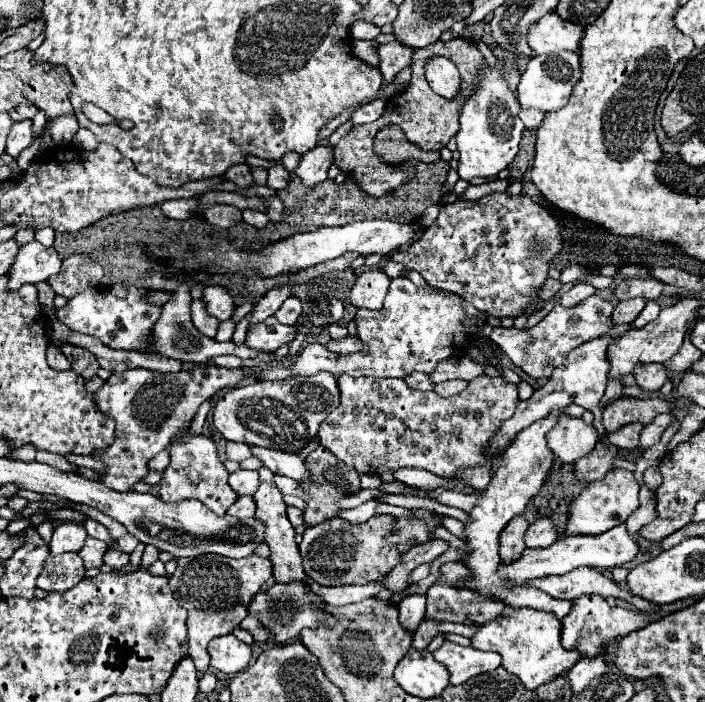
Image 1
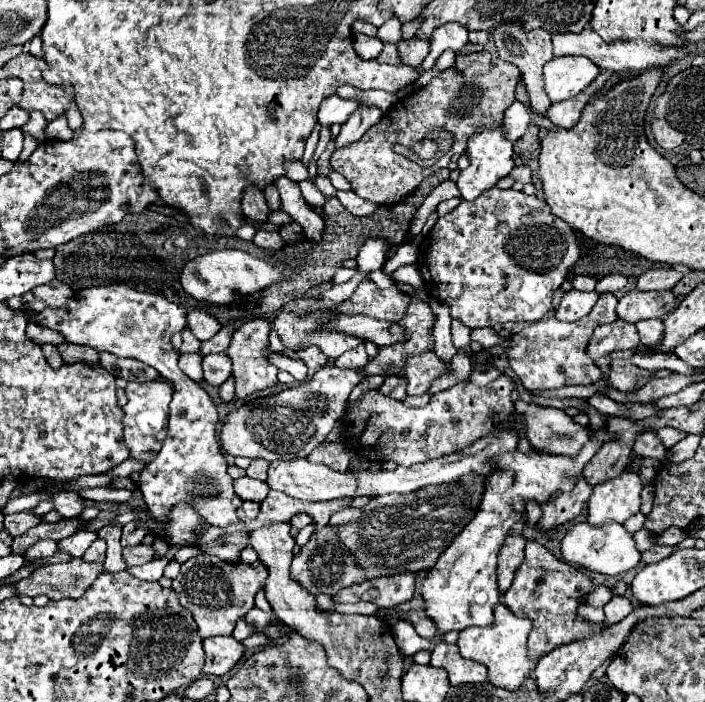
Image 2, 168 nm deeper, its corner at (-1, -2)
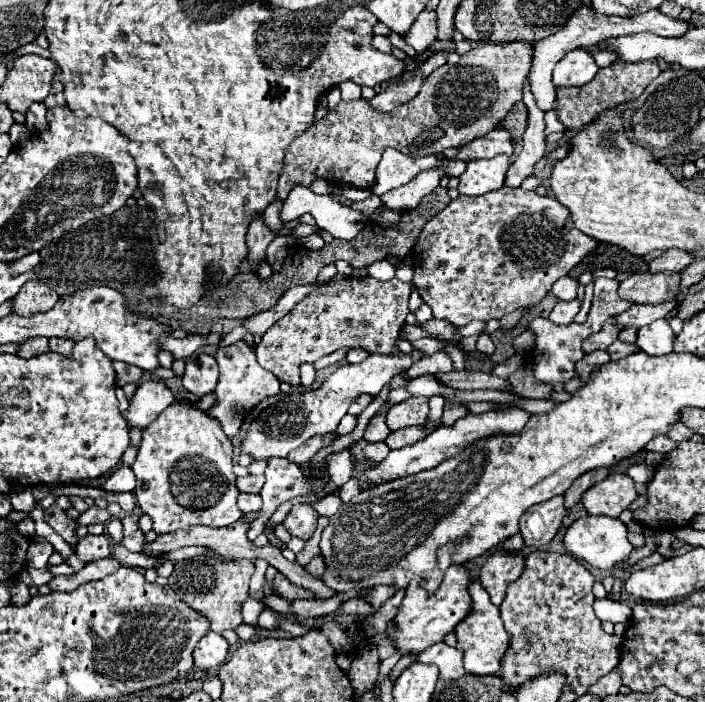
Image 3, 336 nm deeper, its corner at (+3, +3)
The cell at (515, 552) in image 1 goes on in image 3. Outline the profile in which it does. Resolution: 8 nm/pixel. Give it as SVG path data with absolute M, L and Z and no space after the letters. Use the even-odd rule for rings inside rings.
M504 549L494 551L488 555L486 563L480 569L478 581L484 585L484 589L490 593L490 599L494 605L500 605L504 599L506 587L518 579L524 567L524 557L520 551L506 553Z

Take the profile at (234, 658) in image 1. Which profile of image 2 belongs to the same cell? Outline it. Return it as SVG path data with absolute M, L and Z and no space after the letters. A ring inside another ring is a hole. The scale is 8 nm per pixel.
M214 636L204 640L204 674L210 676L224 676L228 674L244 654L244 646L234 640L232 636Z

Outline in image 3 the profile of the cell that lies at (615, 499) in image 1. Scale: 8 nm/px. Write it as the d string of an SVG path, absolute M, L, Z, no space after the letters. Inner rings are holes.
M610 473L602 483L590 487L584 495L582 495L582 503L586 507L586 511L590 515L608 515L608 517L618 517L624 509L628 509L628 505L638 497L636 489L634 489L634 481L626 475L626 473Z

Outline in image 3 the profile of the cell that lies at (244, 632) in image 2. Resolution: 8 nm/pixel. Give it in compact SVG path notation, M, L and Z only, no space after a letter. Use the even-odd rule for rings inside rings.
M248 599L244 605L242 605L242 619L244 623L248 625L256 625L258 623L258 617L262 613L262 603L260 601L254 601L254 599Z

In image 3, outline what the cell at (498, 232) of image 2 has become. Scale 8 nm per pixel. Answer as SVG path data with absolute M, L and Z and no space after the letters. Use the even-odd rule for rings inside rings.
M500 187L478 197L458 197L434 215L422 229L414 249L414 285L424 303L434 311L434 317L448 319L454 325L468 325L474 319L490 321L538 305L552 285L568 275L568 271L590 253L598 241L578 231L566 221L568 211L552 197L536 195L520 187Z

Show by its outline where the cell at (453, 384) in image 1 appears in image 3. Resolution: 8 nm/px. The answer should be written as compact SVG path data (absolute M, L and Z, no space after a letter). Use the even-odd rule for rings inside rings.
M410 397L402 403L390 405L386 409L386 425L390 431L408 427L408 425L422 425L428 417L428 399L426 397Z

